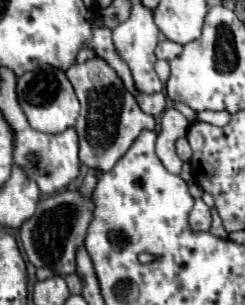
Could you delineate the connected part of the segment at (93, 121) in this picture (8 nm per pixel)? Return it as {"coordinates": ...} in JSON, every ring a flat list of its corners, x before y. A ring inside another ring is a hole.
{"coordinates":[[92,58,84,64,76,62,66,70,66,76,82,106,74,126,80,138,80,164,100,176,114,168,114,164,124,156,124,152,128,152,142,130,154,130,156,122,150,114,140,110,134,96,122,86,122,80,102,58]]}

